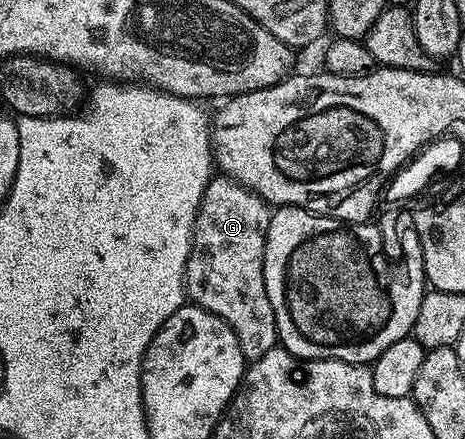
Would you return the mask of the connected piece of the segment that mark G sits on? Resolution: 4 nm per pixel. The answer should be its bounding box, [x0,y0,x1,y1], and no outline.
[186,175,279,362]

